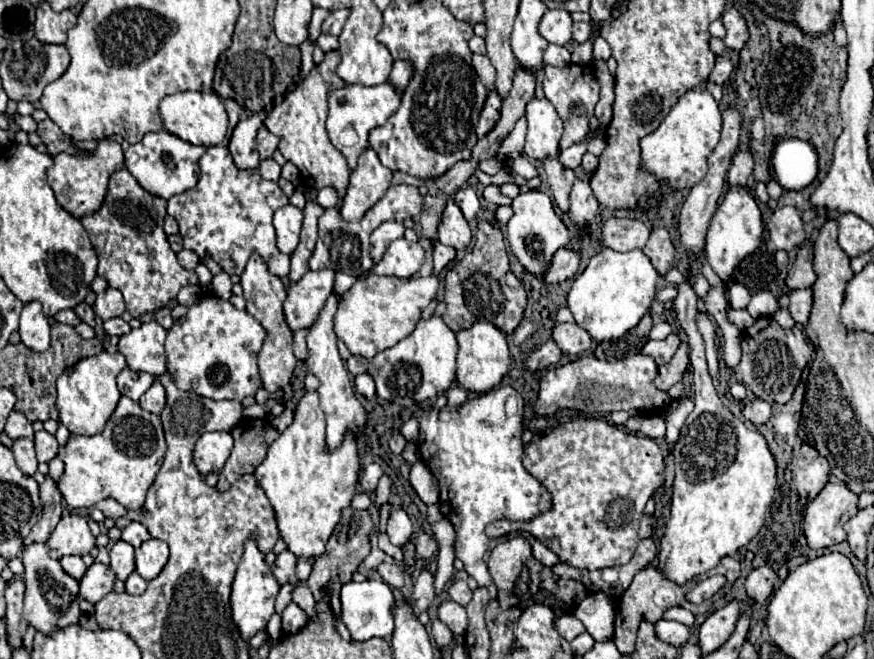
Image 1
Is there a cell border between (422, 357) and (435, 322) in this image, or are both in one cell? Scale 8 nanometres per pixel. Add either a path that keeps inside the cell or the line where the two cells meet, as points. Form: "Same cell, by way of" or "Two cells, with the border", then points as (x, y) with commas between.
Same cell, by way of (431, 340)

